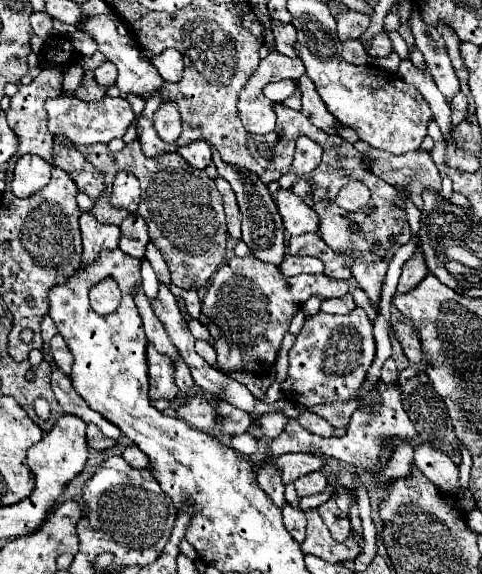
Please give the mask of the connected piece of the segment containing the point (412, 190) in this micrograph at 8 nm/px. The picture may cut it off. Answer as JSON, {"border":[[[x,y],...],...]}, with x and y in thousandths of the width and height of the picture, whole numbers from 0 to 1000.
{"border":[[[739,246],[734,256],[747,267],[763,267],[772,277],[772,301],[809,322],[842,326],[851,347],[876,364],[876,333],[913,333],[917,308],[896,280],[892,263],[851,263],[838,270],[805,270],[797,263],[763,256],[755,246]]]}

